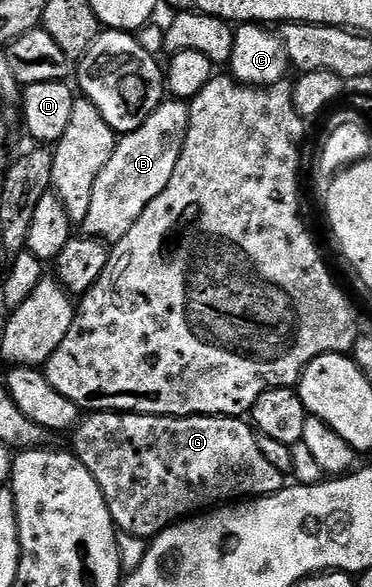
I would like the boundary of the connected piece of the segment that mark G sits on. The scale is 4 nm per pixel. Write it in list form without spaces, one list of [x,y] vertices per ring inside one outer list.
[[[94,412],[79,421],[72,437],[72,453],[92,472],[115,527],[145,540],[157,538],[167,526],[183,518],[239,500],[264,498],[284,486],[282,473],[272,468],[260,452],[253,425],[238,416],[193,414],[191,418],[169,418],[163,414]]]

